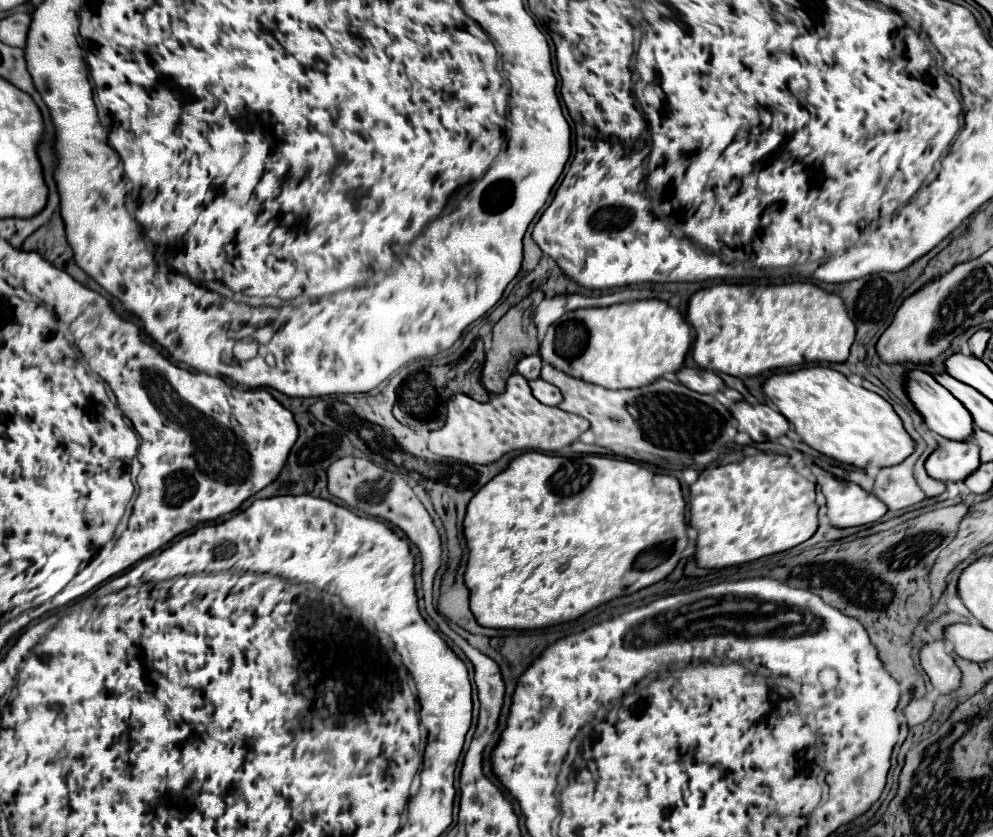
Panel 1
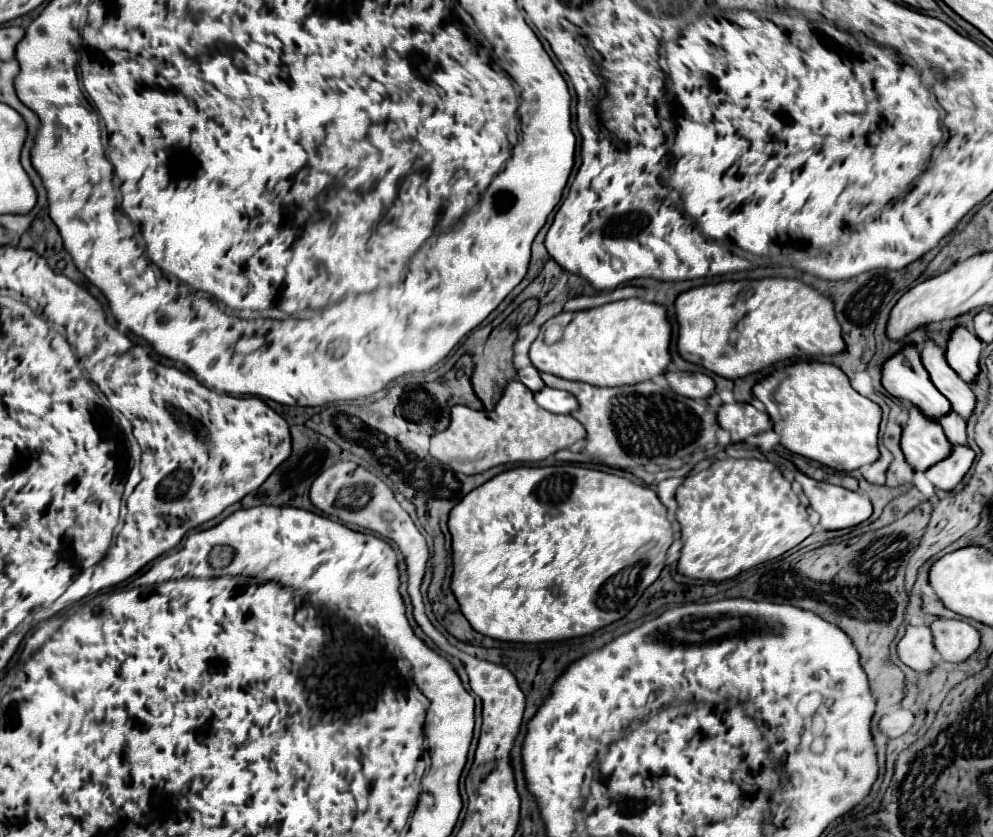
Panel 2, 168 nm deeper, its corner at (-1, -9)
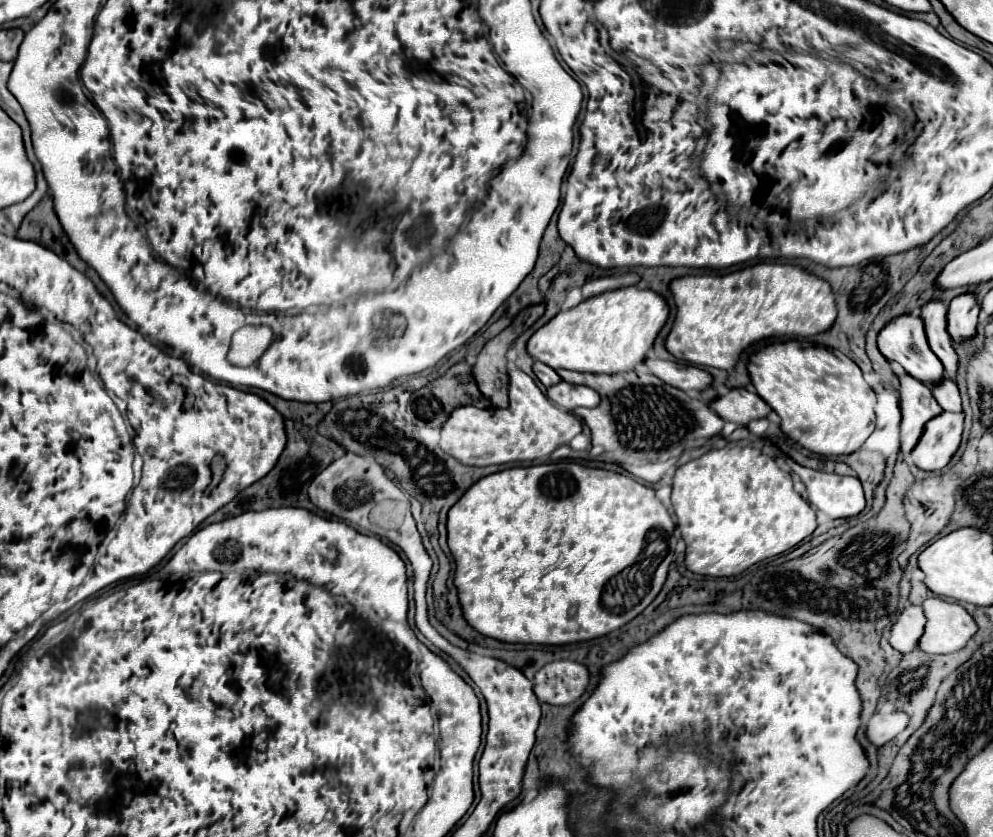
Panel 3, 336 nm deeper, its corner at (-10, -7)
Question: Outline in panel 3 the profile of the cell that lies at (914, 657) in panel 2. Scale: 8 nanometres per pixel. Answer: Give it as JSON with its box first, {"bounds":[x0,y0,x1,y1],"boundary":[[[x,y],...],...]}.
{"bounds":[890,605,926,655],"boundary":[[[914,605],[906,607],[898,617],[896,625],[892,627],[890,645],[904,655],[916,651],[920,637],[924,635],[924,625],[926,625],[926,615],[922,607],[914,607]]]}

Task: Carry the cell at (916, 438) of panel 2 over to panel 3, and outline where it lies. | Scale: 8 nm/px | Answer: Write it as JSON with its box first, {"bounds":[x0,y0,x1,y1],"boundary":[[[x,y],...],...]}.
{"bounds":[900,375,942,455],"boundary":[[[908,375],[900,377],[900,395],[902,395],[902,423],[900,423],[900,443],[902,453],[910,455],[918,445],[926,423],[942,413],[934,393],[924,383],[916,383]]]}

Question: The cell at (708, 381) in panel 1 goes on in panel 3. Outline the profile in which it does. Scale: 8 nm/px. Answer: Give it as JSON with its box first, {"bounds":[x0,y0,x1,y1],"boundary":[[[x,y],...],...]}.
{"bounds":[646,359,712,391],"boundary":[[[646,359],[648,369],[658,375],[664,383],[678,387],[682,391],[704,391],[712,385],[712,375],[694,365],[682,365],[676,361],[660,361],[660,359]]]}

